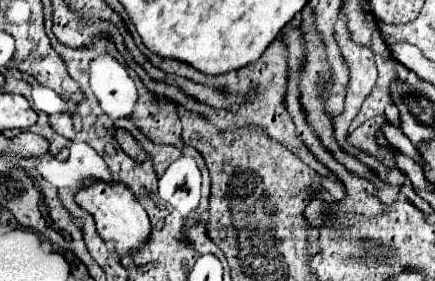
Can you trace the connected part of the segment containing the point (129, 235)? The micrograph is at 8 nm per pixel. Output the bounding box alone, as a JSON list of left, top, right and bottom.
[76,181,152,261]

